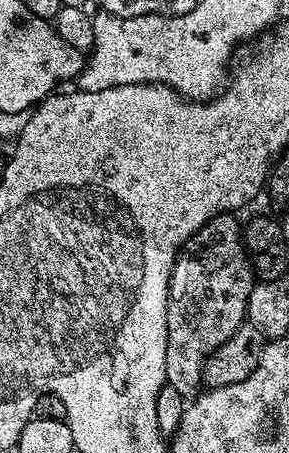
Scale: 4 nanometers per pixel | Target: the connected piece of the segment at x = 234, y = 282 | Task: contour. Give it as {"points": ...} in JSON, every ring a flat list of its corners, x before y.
{"points":[[233,213,217,214,182,245,170,273,166,385,190,400,202,386,206,358,246,321,246,304,256,285,254,267,242,242,242,226]]}

